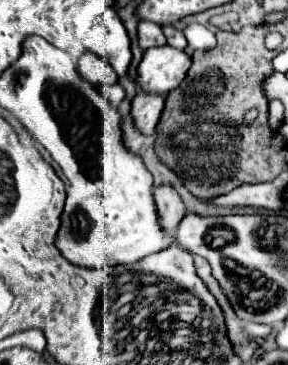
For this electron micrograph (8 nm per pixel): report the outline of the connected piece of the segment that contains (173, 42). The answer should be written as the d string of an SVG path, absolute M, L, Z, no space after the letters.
M163 27L163 33L167 37L167 45L171 45L175 49L185 49L187 47L187 41L185 41L185 37L183 37L181 31L177 31L173 27Z

